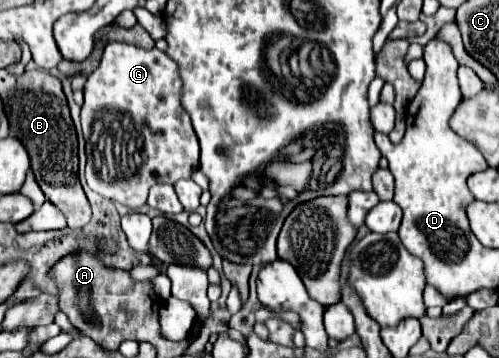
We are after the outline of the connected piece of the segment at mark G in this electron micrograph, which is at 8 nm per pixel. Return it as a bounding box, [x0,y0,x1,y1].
[82,41,200,209]

